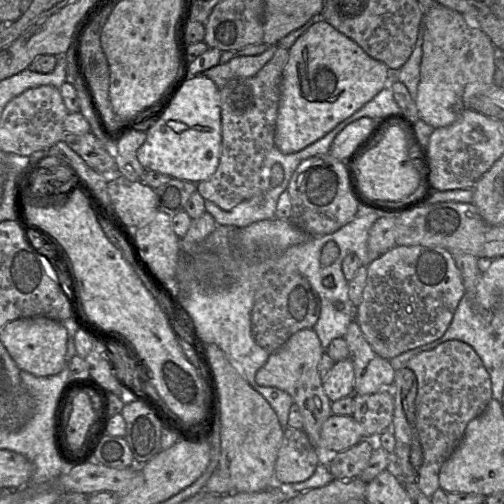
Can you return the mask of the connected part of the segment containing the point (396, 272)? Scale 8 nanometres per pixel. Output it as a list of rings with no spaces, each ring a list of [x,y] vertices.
[[[395,246],[367,266],[362,301],[355,309],[356,321],[376,354],[390,360],[408,350],[441,338],[449,327],[459,301],[465,294],[461,273],[452,253],[441,247]]]

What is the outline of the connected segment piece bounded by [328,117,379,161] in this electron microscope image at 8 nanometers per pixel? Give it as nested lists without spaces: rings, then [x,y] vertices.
[[[363,117],[347,125],[333,140],[330,154],[338,160],[351,159],[372,137],[379,122]]]

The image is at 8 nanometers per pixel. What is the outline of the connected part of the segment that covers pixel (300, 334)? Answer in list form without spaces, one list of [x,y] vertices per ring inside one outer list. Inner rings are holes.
[[[301,329],[291,335],[278,350],[270,353],[268,360],[255,376],[258,385],[279,388],[292,397],[303,417],[303,430],[317,451],[320,451],[322,424],[332,415],[331,401],[323,389],[318,371],[324,352],[317,333],[313,329]]]

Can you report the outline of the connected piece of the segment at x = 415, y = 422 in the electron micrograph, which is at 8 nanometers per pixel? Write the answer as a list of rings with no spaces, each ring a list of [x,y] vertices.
[[[449,340],[413,356],[395,370],[392,394],[394,414],[391,431],[396,442],[389,469],[402,485],[413,482],[430,498],[440,488],[440,469],[458,447],[468,423],[479,416],[492,399],[490,376],[470,345],[459,340]]]

